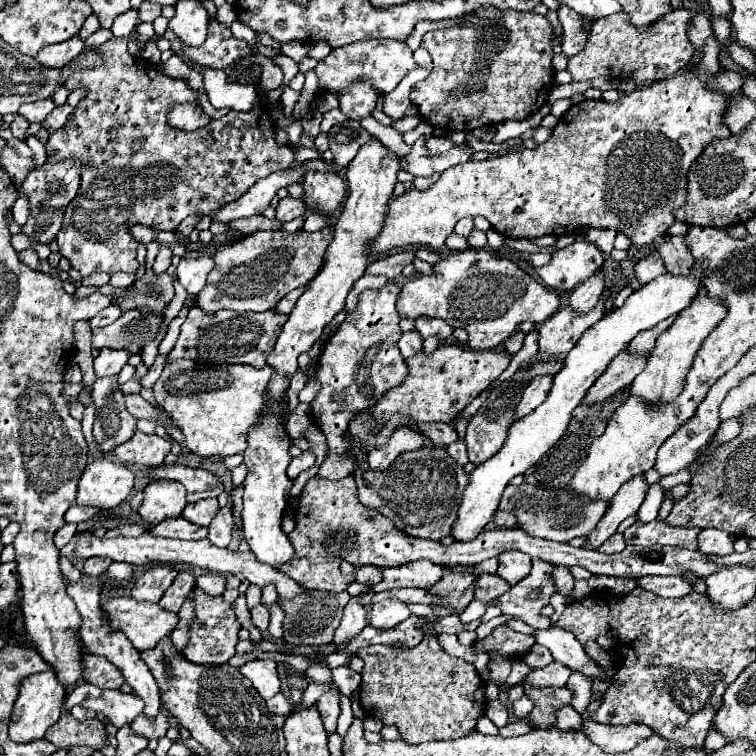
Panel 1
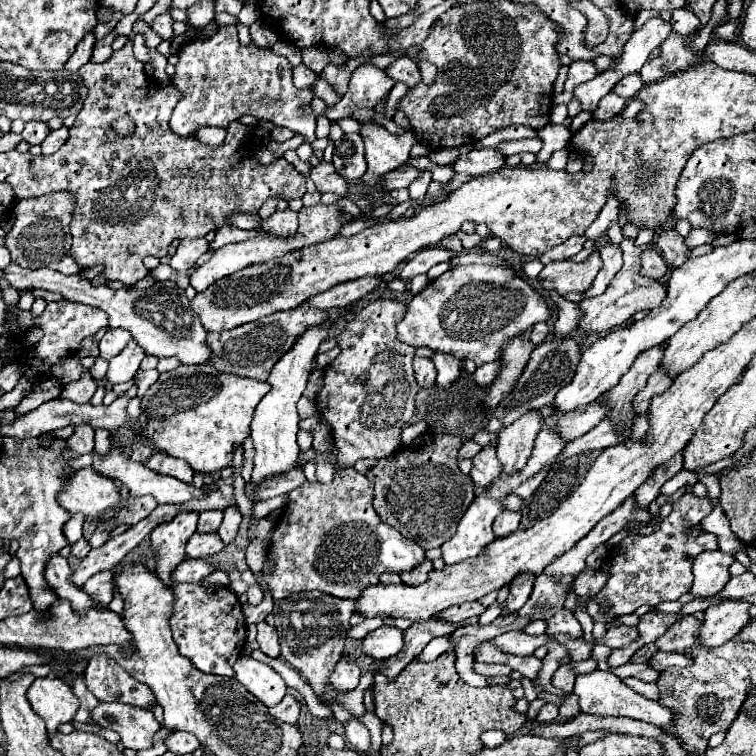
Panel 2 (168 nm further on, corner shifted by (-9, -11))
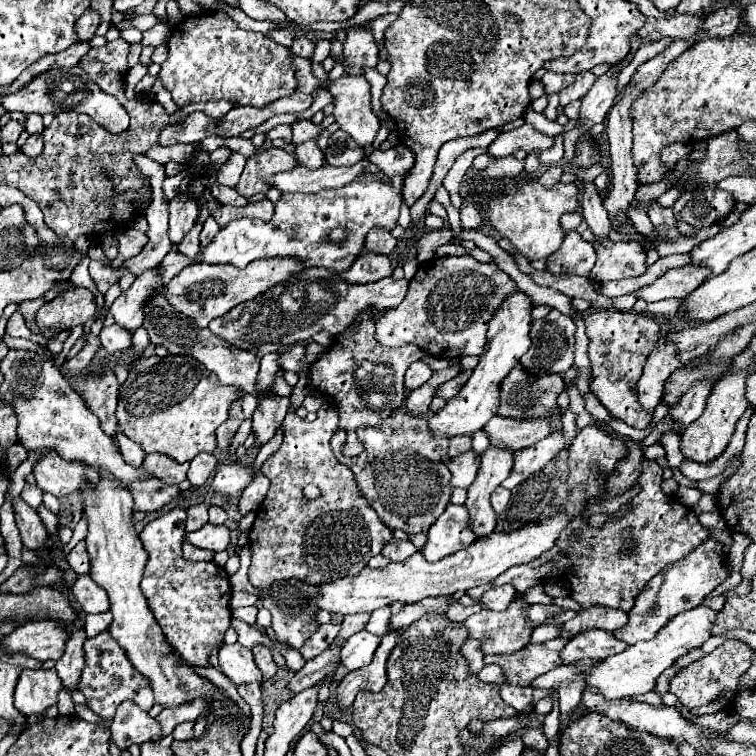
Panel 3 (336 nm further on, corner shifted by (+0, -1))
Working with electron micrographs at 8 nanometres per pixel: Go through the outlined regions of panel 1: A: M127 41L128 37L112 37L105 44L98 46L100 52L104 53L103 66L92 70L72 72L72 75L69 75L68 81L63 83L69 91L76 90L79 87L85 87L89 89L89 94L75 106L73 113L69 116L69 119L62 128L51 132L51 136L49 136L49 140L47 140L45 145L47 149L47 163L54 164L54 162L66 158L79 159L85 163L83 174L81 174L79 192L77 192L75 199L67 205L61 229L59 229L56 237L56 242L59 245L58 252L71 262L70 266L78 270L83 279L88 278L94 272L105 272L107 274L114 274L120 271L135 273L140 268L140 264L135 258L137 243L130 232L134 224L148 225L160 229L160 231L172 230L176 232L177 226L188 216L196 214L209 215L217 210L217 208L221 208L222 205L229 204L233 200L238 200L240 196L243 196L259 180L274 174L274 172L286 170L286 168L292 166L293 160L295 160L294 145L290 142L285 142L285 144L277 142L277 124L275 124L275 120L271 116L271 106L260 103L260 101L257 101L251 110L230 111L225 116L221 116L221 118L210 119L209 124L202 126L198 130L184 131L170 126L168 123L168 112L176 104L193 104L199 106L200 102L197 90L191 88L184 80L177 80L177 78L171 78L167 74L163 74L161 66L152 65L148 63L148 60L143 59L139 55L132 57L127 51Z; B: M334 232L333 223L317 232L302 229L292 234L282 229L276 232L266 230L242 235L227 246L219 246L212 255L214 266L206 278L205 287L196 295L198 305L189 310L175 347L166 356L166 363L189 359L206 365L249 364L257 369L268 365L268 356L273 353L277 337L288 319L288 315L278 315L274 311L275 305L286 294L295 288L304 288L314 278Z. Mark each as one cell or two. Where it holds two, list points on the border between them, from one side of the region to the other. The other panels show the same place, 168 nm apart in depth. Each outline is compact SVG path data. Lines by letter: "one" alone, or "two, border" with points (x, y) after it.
A: one
B: two, border (198, 304), (204, 311), (208, 312), (224, 308), (235, 311), (273, 310)

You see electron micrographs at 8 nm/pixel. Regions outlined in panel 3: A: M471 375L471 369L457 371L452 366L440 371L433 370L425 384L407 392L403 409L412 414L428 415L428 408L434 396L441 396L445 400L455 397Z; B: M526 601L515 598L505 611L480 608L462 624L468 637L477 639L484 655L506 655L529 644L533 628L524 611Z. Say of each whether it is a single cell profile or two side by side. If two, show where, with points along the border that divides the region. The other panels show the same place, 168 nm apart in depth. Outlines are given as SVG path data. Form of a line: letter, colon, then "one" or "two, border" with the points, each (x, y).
A: two, border (458, 371), (454, 376), (443, 382), (434, 391), (434, 395)
B: one

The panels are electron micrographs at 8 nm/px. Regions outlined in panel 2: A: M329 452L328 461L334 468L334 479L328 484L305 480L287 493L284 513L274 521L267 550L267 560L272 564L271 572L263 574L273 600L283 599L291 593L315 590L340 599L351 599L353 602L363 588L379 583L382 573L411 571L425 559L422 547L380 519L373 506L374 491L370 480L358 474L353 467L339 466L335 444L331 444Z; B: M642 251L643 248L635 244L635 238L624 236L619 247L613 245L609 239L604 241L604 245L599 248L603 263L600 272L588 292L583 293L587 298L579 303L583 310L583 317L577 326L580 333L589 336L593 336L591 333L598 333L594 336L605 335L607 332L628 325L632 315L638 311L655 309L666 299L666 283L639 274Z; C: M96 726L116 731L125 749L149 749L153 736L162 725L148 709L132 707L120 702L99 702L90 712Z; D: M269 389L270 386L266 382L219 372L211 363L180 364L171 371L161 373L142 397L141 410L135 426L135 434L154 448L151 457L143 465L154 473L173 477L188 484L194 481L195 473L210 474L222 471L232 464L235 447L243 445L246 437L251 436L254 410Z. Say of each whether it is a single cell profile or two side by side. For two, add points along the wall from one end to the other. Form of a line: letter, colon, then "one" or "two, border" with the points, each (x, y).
A: one
B: two, border (619, 246), (622, 251), (622, 266), (602, 294), (589, 295), (587, 297)
C: one
D: two, border (154, 451), (161, 451), (170, 456), (181, 458), (195, 472)

